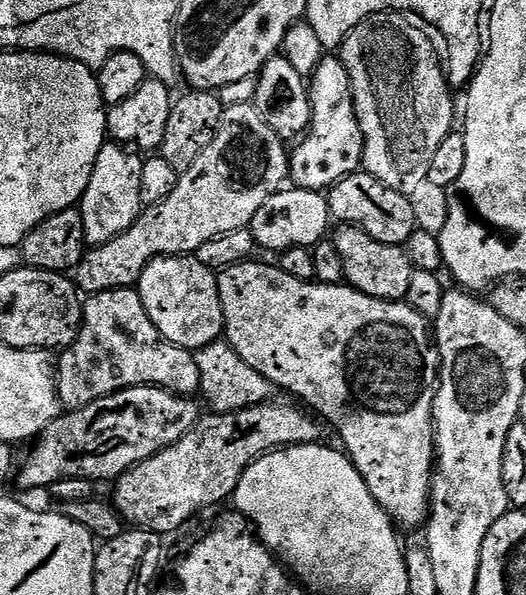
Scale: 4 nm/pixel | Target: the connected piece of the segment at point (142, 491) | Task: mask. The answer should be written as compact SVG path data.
M269 401L259 407L247 407L234 413L205 414L194 425L194 429L186 433L186 437L154 453L154 457L131 467L114 483L116 487L114 507L120 512L120 518L133 528L153 531L158 536L167 537L167 535L174 534L179 527L186 526L191 521L192 515L198 514L199 511L204 511L207 507L216 507L219 503L226 502L227 499L229 502L235 496L238 481L242 481L246 469L262 456L269 455L272 451L290 447L306 447L321 442L321 424L315 414L309 413L300 405L291 407L288 403L276 402Z

